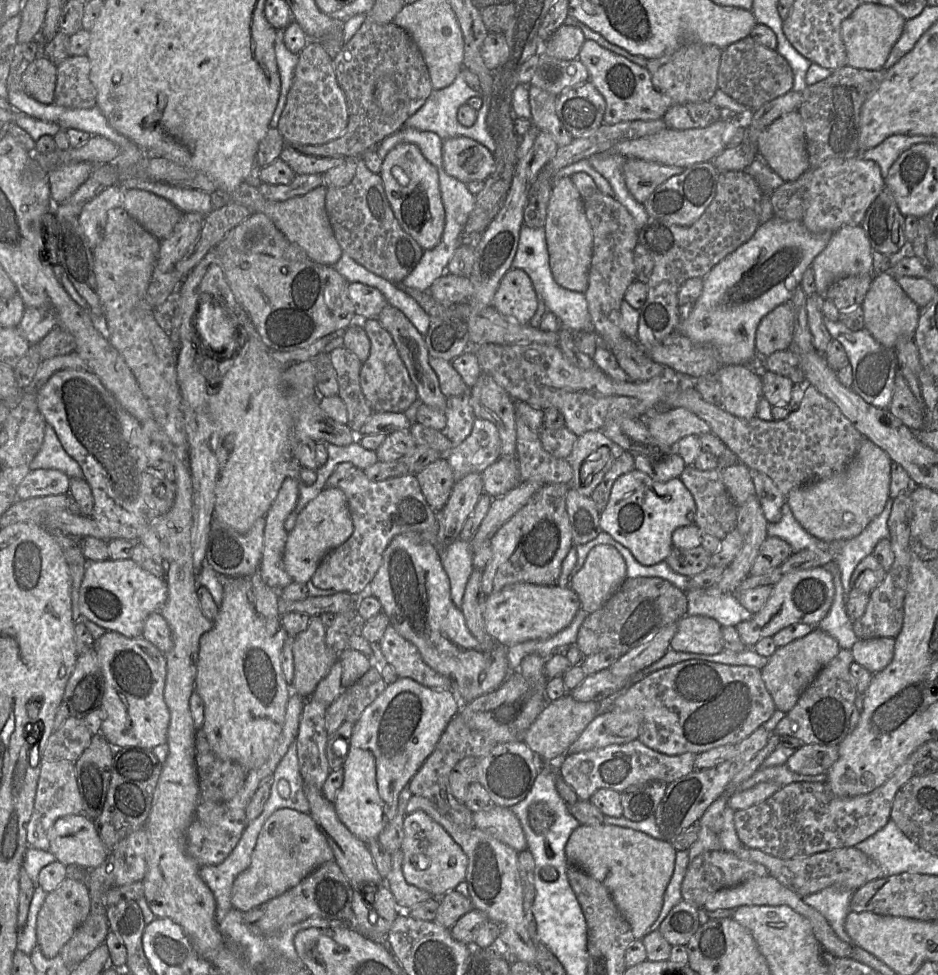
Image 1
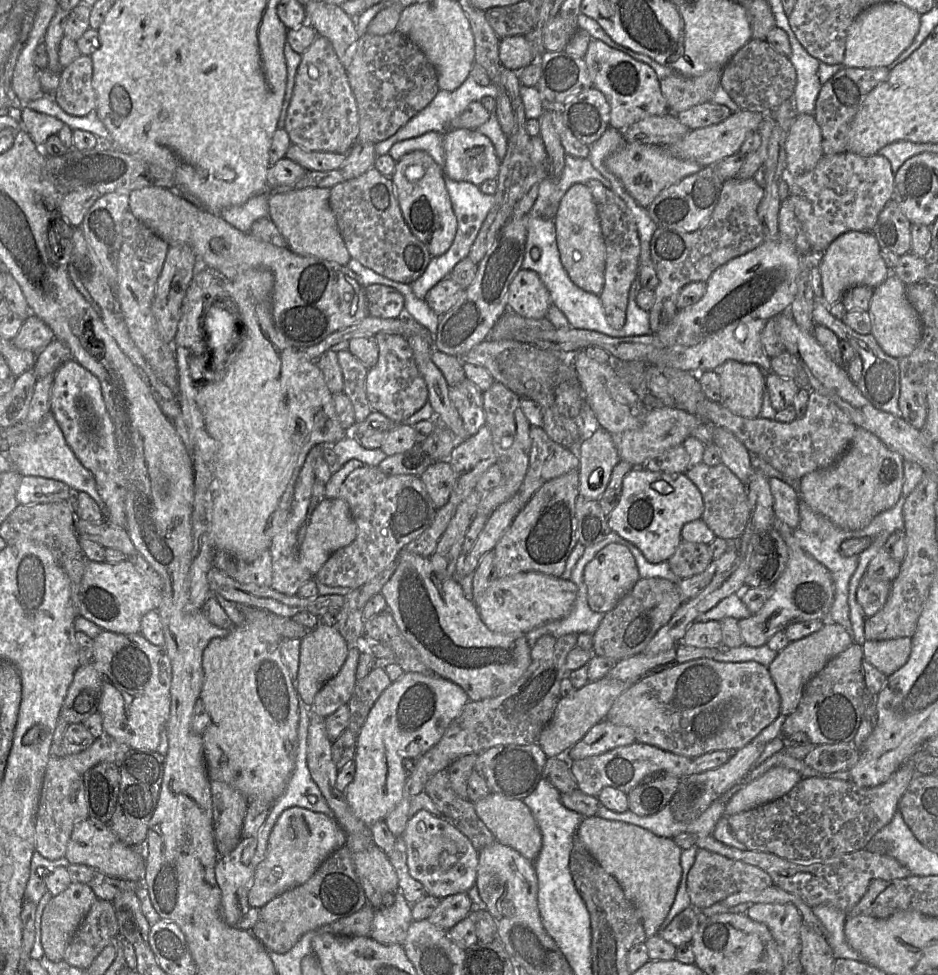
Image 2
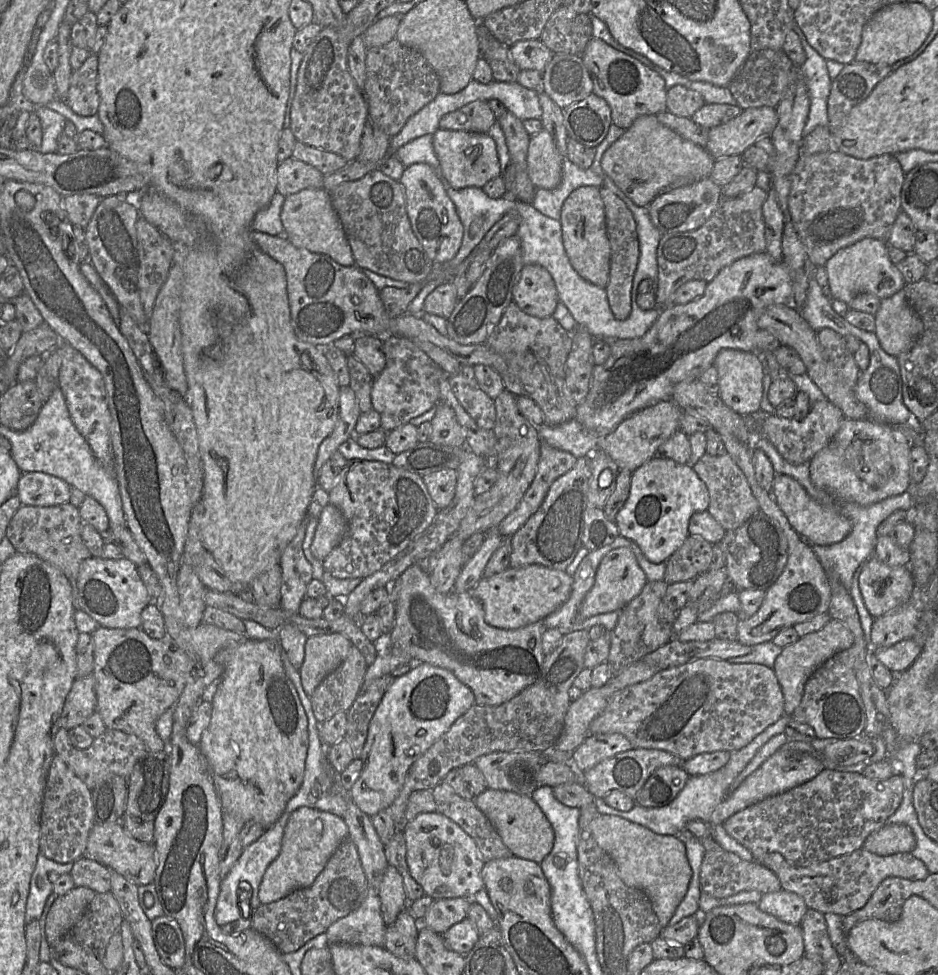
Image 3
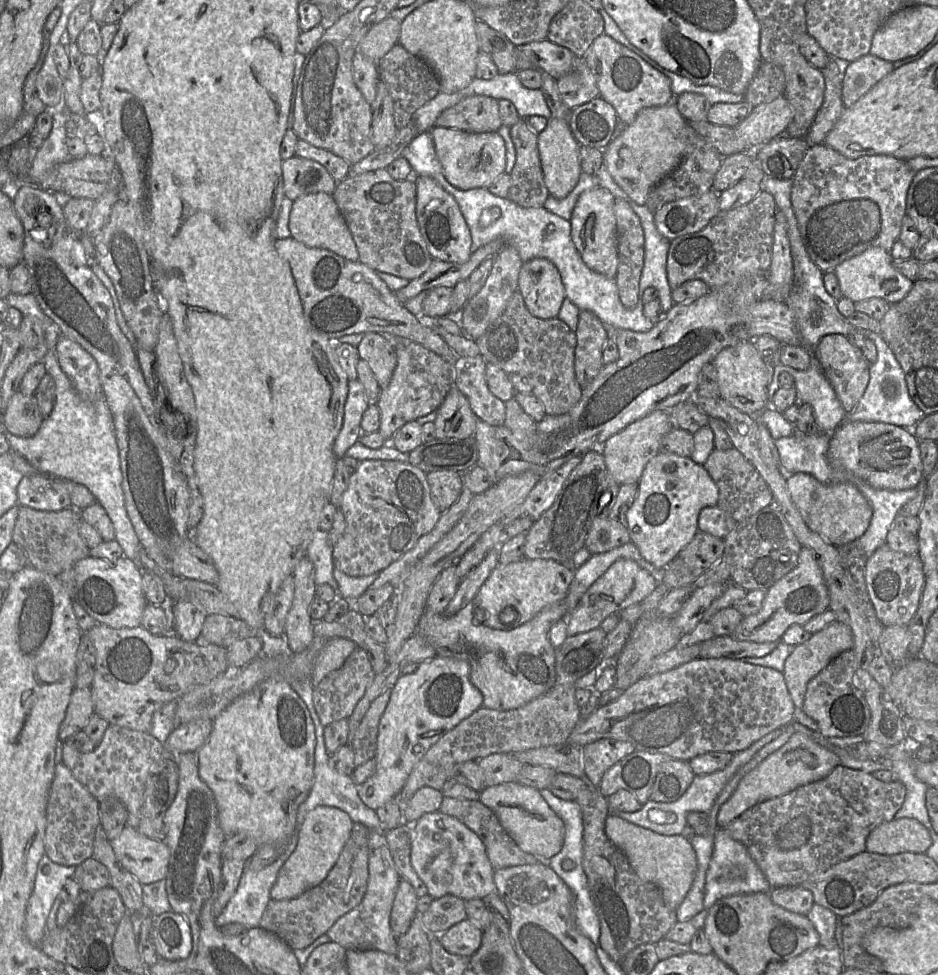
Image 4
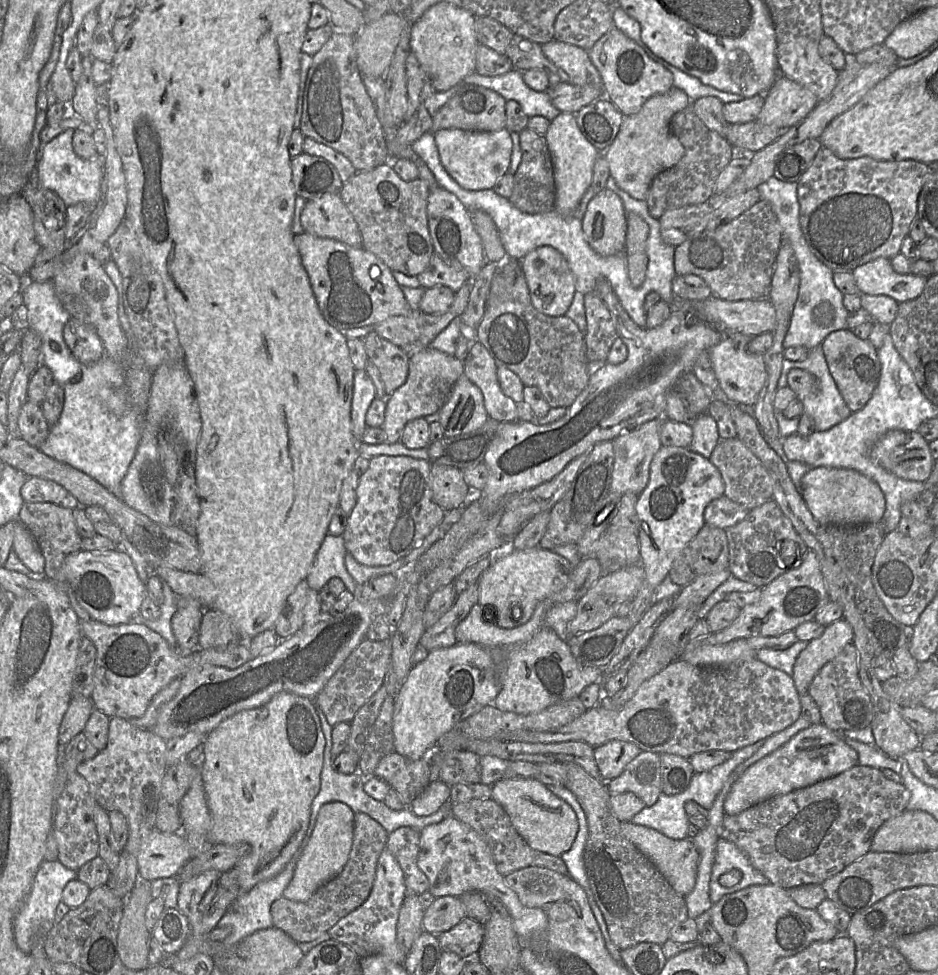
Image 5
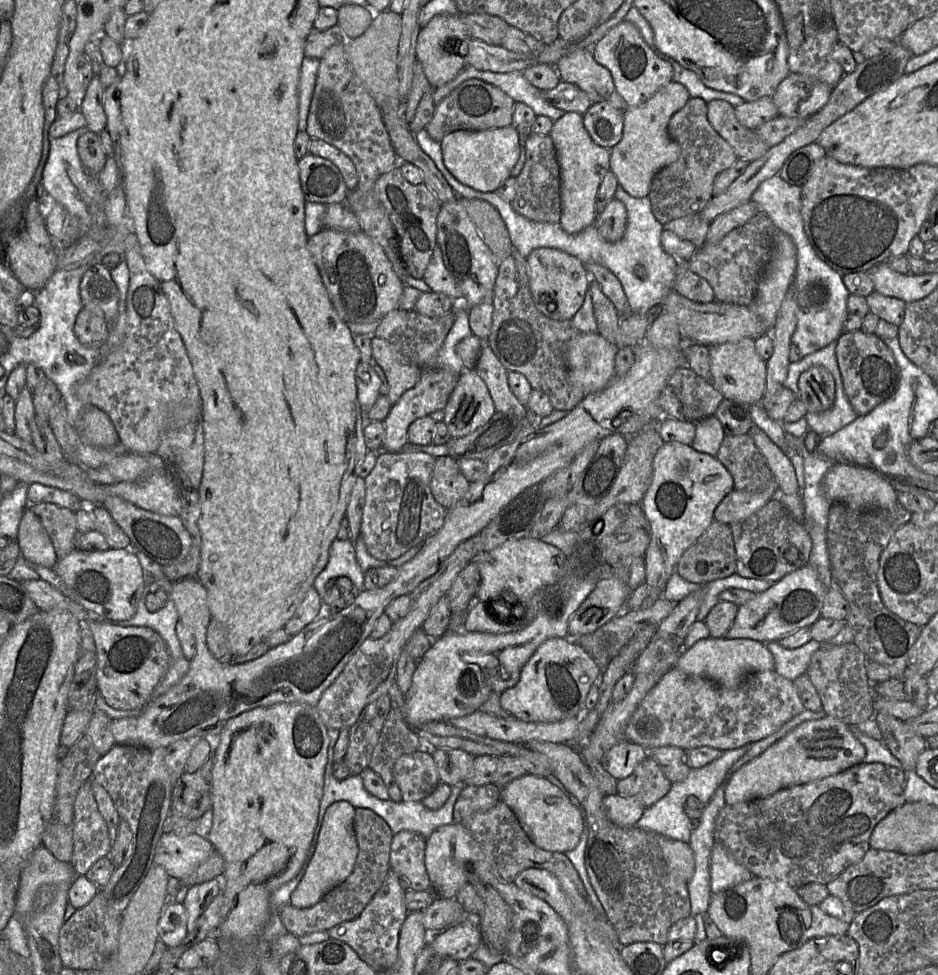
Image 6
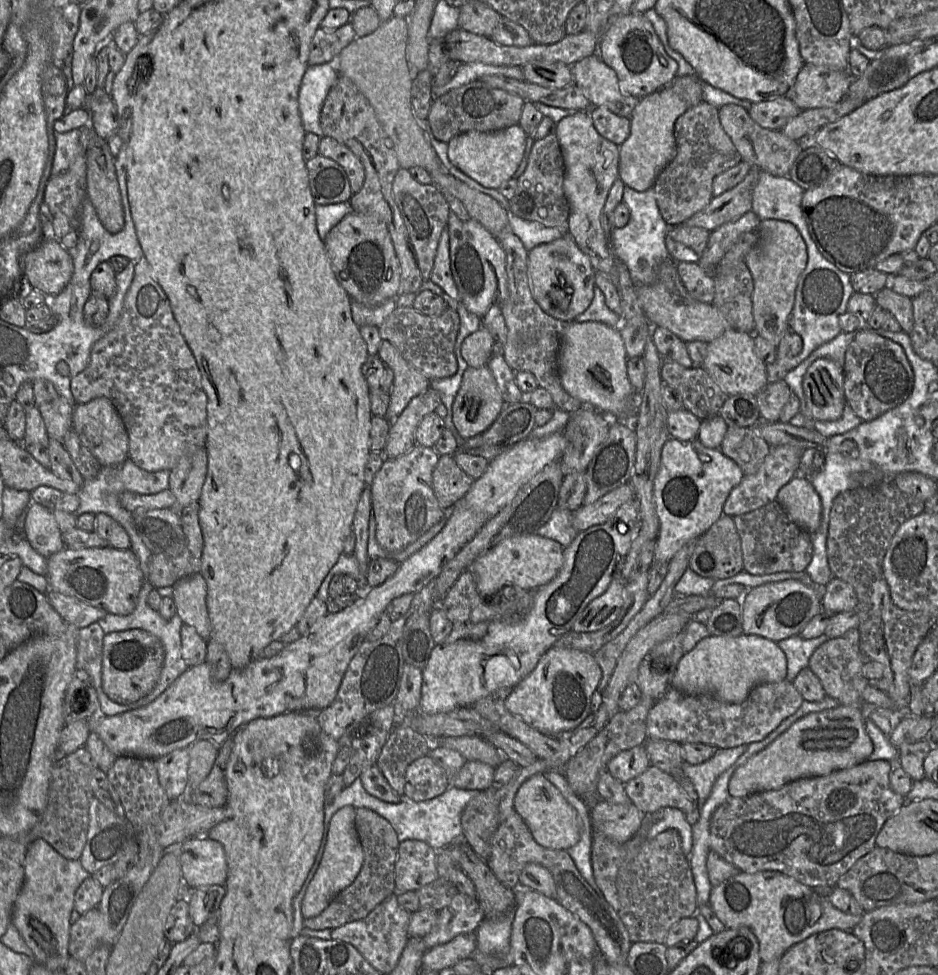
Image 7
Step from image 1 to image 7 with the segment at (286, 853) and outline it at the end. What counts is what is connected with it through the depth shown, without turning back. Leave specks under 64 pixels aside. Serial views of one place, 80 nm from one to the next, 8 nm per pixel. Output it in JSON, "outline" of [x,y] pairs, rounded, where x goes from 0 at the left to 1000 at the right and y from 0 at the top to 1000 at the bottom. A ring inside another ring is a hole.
{"outline":[[[374,826],[360,830],[353,838],[341,872],[341,886],[336,887],[325,906],[325,916],[321,924],[324,943],[340,938],[353,924],[383,896],[388,875],[378,848],[380,829]]]}

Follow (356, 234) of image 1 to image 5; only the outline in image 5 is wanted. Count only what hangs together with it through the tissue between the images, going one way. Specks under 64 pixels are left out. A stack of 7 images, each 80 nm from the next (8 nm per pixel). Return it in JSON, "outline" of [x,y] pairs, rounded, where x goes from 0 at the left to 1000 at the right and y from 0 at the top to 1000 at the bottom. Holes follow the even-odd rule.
{"outline":[[[410,168],[394,175],[380,176],[366,189],[361,201],[382,231],[386,254],[398,259],[418,278],[441,284],[453,278],[463,258],[455,224],[459,192],[447,182],[439,186],[429,185],[418,170]]]}

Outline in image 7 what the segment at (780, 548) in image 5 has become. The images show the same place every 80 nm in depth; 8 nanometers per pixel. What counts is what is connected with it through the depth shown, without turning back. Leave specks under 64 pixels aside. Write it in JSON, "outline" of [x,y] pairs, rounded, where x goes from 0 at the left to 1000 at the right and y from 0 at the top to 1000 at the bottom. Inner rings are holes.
{"outline":[[[827,514],[781,530],[790,555],[792,586],[803,590],[858,586],[866,573],[864,547],[842,533]]]}

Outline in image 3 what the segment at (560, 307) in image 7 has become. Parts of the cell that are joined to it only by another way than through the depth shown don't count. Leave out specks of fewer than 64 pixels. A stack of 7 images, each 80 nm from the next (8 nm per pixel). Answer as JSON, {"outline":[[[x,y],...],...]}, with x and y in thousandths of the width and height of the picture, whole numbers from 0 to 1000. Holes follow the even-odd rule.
{"outline":[[[559,272],[547,294],[546,307],[561,322],[582,326],[590,323],[596,311],[592,289],[582,275]]]}

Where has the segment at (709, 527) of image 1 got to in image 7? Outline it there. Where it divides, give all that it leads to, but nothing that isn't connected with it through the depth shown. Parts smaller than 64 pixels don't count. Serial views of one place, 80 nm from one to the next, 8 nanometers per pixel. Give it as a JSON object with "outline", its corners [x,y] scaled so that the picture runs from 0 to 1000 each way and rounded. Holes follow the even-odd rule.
{"outline":[[[799,438],[777,439],[767,458],[773,468],[788,477],[793,488],[808,483],[821,459],[804,439]]]}

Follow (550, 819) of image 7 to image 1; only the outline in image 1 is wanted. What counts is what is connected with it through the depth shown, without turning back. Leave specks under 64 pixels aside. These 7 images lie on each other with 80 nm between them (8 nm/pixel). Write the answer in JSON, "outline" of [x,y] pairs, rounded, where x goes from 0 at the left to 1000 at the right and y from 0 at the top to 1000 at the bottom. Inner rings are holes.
{"outline":[[[527,827],[504,834],[506,848],[525,856],[552,875],[562,872],[562,863],[551,837],[542,828]]]}

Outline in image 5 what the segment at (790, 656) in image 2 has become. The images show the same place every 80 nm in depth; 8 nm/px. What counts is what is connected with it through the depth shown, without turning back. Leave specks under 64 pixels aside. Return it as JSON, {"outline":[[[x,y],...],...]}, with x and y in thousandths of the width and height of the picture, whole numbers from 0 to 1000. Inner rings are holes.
{"outline":[[[900,635],[893,636],[890,639],[882,641],[877,650],[864,657],[859,665],[850,674],[845,690],[843,692],[848,705],[852,713],[861,710],[862,703],[873,687],[884,678],[889,676],[898,666],[909,658],[909,645],[907,641]]]}

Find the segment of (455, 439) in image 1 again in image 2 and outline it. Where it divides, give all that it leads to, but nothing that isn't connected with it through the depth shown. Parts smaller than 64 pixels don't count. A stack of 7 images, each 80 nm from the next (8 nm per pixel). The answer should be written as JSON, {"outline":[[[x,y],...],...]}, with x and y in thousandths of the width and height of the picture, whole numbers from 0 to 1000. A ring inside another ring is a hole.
{"outline":[[[496,388],[489,394],[479,397],[479,408],[491,427],[499,447],[504,447],[519,435],[515,418],[515,401],[502,390]]]}

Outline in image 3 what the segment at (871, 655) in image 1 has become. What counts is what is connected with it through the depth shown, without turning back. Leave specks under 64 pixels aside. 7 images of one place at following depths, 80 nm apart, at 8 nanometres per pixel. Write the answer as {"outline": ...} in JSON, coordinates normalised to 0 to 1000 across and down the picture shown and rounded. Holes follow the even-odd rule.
{"outline":[[[973,653],[949,664],[931,665],[930,671],[953,691],[959,691],[974,680],[982,667],[983,664]]]}

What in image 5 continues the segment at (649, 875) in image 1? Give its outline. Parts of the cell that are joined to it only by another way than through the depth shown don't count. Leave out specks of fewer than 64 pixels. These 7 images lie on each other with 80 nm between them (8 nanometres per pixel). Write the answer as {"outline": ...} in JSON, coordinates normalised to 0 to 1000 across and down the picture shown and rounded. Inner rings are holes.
{"outline":[[[662,843],[663,855],[675,865],[700,889],[717,912],[725,918],[731,919],[740,910],[745,876],[736,859],[716,861],[705,853],[684,846]]]}

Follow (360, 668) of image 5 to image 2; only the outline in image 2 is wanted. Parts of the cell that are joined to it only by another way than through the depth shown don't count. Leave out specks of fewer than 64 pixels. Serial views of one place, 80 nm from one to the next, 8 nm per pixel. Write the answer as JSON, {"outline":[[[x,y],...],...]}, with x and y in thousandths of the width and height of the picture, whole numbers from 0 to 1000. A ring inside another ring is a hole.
{"outline":[[[381,664],[372,665],[371,674],[362,687],[336,713],[332,723],[336,732],[348,736],[361,725],[371,722],[381,701],[380,687],[384,670]]]}

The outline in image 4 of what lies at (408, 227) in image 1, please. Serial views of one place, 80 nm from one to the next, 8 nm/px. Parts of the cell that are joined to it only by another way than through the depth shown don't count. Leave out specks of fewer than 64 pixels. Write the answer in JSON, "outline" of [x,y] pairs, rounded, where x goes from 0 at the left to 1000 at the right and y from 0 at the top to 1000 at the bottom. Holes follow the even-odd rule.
{"outline":[[[455,181],[440,183],[443,189],[445,228],[459,264],[489,271],[498,269],[504,259],[503,244],[487,206],[461,183]]]}

